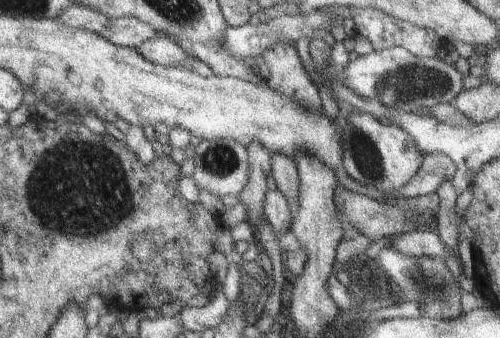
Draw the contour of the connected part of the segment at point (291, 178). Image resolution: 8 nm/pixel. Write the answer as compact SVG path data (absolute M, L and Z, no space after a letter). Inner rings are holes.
M270 153L271 175L275 179L281 195L294 200L299 205L299 173L291 157L280 153Z

